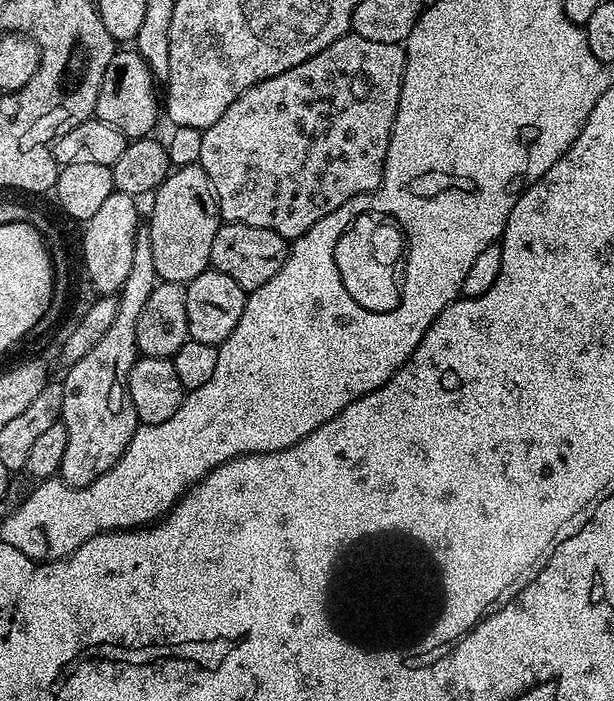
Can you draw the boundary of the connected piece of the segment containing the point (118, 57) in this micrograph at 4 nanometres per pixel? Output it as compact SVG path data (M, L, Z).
M117 50L110 58L110 66L106 66L106 74L102 74L102 86L98 86L98 94L94 97L95 119L106 122L106 126L114 126L114 130L122 130L129 141L151 137L160 116L162 120L162 100L156 97L156 87L158 81L142 54Z

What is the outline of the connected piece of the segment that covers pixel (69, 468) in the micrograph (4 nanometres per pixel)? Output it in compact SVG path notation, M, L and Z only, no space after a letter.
M141 226L134 242L134 262L126 282L120 288L116 302L114 322L98 338L94 350L67 369L62 377L64 397L60 420L66 426L66 454L62 454L62 466L58 476L72 488L81 488L94 482L106 470L118 462L126 450L130 438L136 433L138 421L136 411L128 393L128 375L138 358L136 331L138 318L150 294L154 294L158 277L154 270L154 254L150 246L147 227Z

